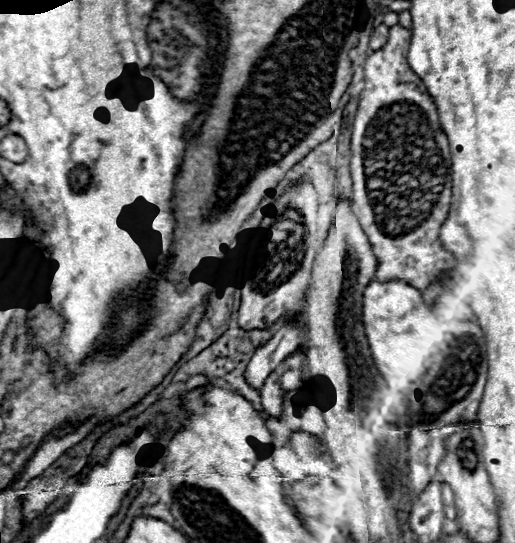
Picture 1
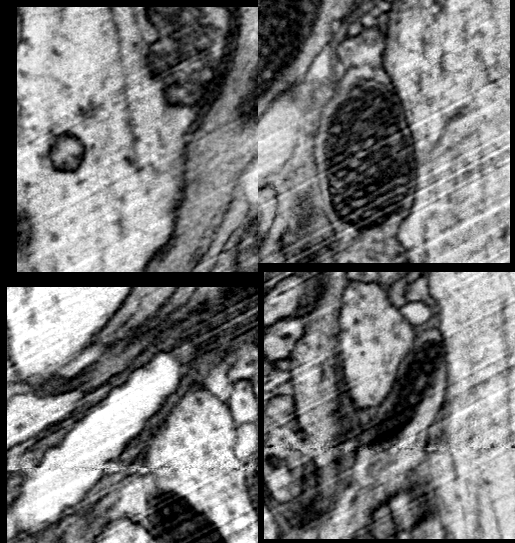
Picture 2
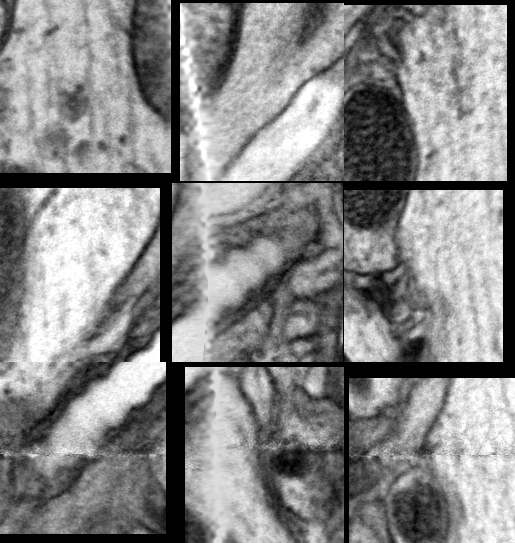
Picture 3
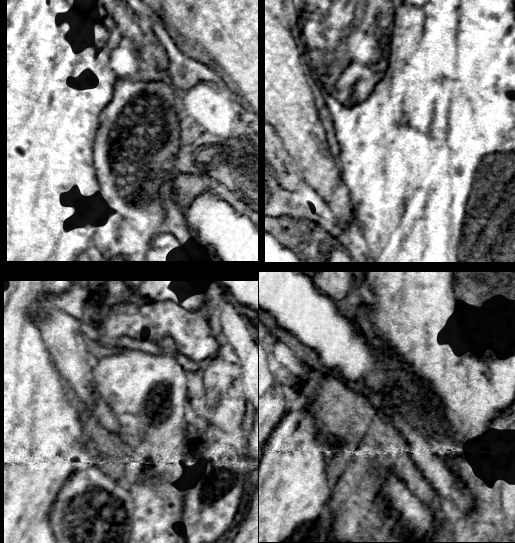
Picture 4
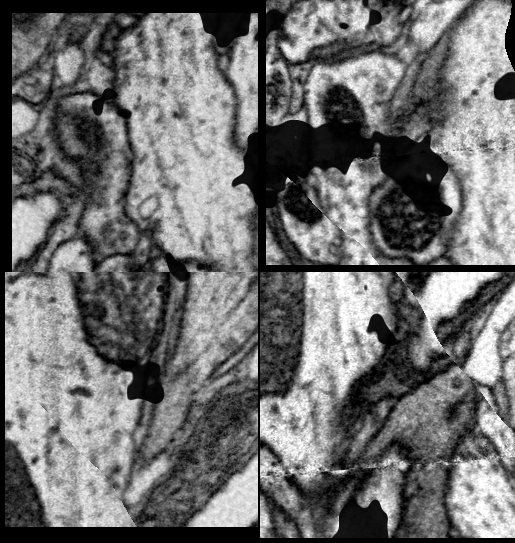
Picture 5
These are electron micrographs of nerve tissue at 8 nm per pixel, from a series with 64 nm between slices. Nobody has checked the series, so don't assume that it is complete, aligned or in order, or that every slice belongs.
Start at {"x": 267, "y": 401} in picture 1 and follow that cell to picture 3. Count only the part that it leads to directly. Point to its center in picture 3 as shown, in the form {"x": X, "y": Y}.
{"x": 257, "y": 383}

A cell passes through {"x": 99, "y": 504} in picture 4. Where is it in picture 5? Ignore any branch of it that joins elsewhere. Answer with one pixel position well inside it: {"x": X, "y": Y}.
{"x": 413, "y": 215}

